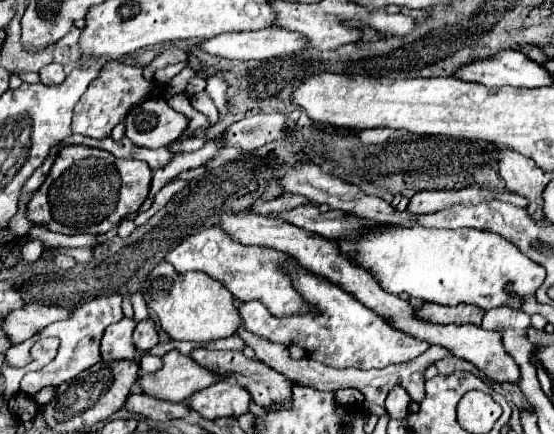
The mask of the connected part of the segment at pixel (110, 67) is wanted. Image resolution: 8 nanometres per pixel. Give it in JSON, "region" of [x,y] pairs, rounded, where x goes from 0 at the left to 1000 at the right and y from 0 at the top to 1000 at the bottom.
{"region":[[[190,143],[179,175],[161,194],[157,212],[146,221],[143,240],[132,258],[132,304],[164,313],[164,318],[193,318],[200,300],[229,267],[233,249],[251,240],[262,221],[298,212],[298,194],[280,184],[258,180],[258,157],[247,147],[222,147],[222,143]]]}

